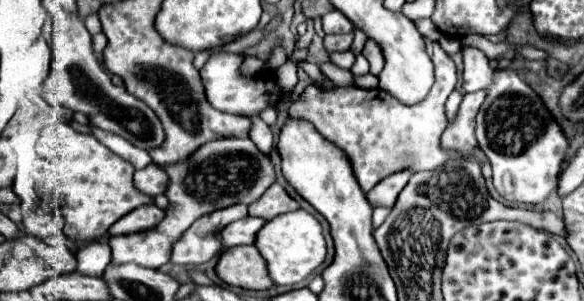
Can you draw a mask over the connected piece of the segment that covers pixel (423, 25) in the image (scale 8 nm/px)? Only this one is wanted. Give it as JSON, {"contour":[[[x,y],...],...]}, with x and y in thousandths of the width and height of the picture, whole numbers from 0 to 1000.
{"contour":[[[714,66],[714,100],[728,120],[728,126],[738,126],[738,133],[748,133],[752,120],[752,100],[745,93],[745,80],[738,66]]]}

